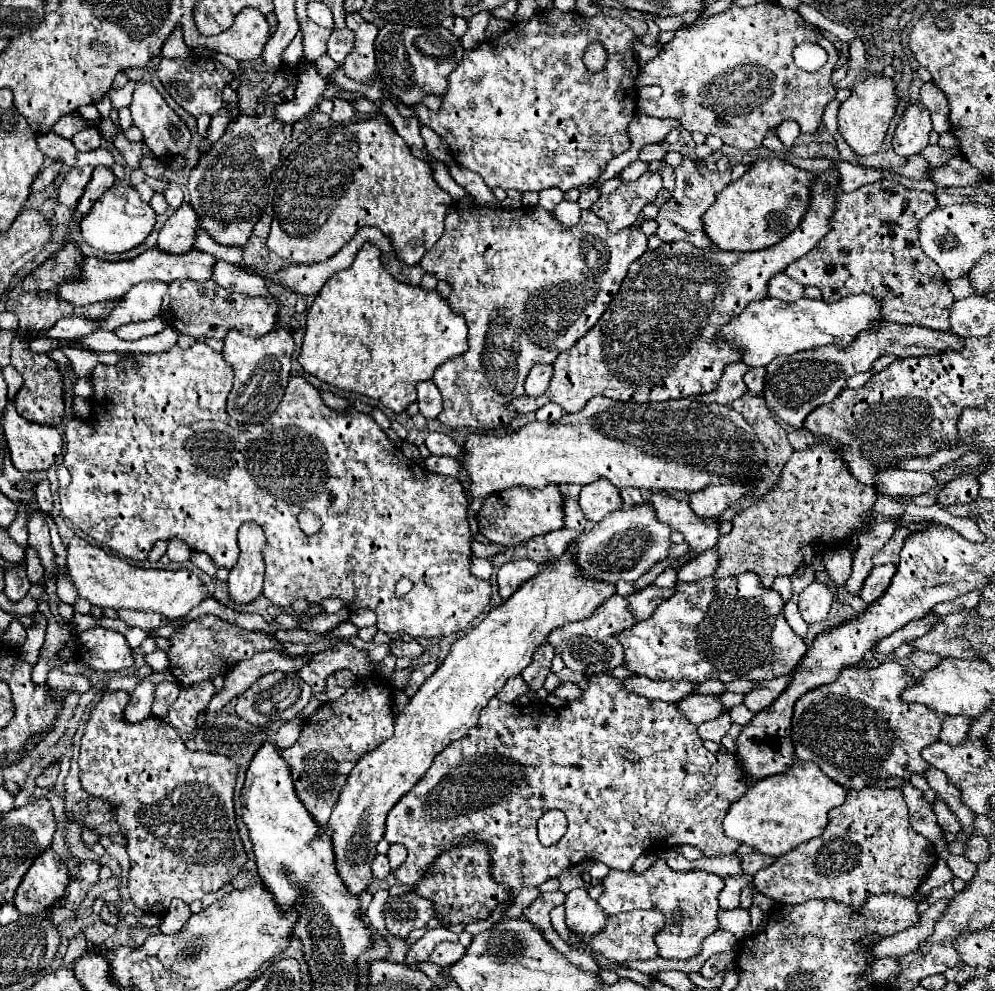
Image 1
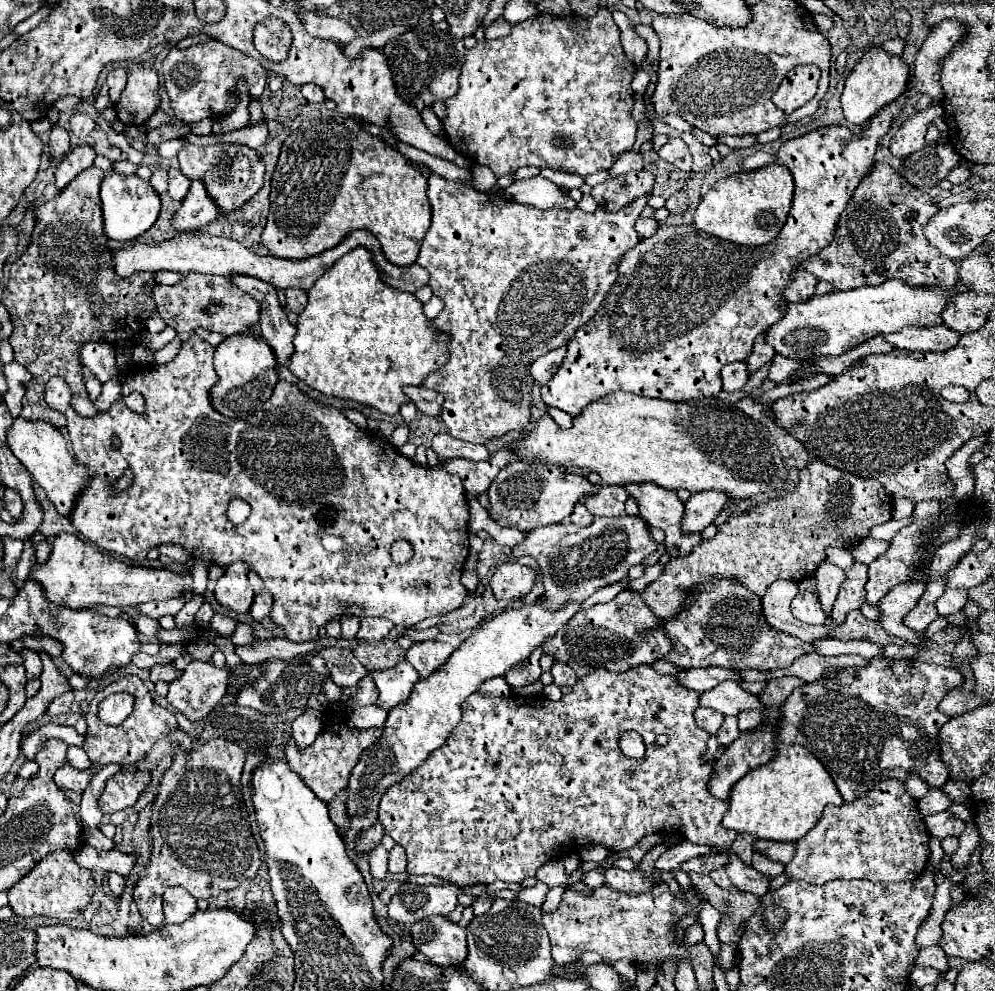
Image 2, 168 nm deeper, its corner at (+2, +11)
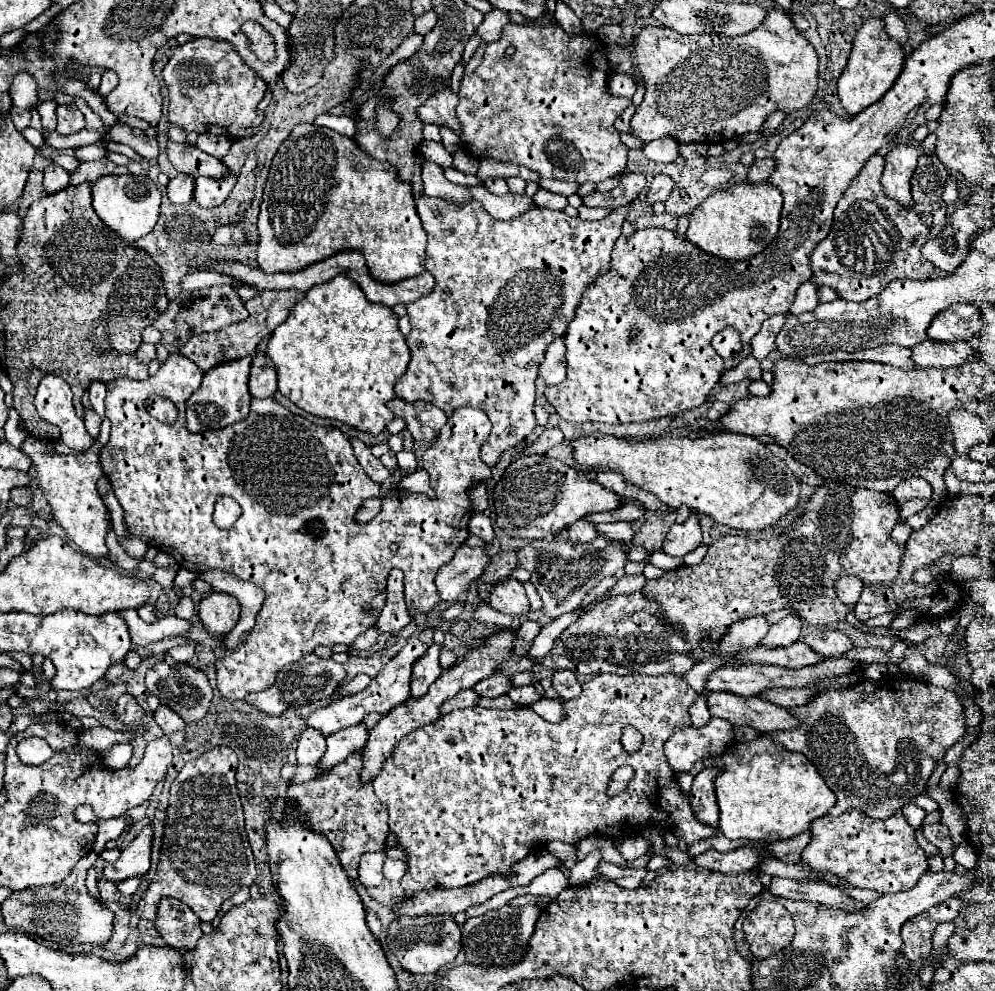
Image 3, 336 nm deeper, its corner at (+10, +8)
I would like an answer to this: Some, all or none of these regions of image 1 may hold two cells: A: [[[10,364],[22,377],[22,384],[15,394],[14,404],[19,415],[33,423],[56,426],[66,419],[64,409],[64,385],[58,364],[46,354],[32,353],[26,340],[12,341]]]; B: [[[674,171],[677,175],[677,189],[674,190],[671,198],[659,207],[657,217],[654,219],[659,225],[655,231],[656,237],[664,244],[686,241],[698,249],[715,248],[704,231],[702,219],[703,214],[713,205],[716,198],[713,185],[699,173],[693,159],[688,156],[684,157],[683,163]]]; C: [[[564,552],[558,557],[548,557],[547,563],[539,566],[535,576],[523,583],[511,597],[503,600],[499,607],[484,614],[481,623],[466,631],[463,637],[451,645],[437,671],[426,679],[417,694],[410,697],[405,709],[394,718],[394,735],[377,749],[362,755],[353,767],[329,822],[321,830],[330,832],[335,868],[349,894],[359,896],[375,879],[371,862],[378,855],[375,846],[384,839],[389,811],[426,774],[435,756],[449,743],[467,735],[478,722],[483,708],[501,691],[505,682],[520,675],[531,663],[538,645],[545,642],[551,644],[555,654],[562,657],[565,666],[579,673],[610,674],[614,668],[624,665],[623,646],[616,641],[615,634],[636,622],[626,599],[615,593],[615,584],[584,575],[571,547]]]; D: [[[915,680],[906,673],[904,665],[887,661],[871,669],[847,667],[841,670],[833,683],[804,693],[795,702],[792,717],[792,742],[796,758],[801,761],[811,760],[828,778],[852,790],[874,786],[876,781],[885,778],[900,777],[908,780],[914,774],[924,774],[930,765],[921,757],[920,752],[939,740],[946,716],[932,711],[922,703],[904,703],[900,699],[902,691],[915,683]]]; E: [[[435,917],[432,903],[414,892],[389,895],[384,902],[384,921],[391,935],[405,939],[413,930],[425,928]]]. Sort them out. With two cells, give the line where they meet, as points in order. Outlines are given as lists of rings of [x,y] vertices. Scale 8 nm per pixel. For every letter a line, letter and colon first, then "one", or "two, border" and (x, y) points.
A: one
B: one
C: two, border (614, 592), (589, 617), (565, 622), (557, 626), (546, 637), (546, 641)
D: one
E: one

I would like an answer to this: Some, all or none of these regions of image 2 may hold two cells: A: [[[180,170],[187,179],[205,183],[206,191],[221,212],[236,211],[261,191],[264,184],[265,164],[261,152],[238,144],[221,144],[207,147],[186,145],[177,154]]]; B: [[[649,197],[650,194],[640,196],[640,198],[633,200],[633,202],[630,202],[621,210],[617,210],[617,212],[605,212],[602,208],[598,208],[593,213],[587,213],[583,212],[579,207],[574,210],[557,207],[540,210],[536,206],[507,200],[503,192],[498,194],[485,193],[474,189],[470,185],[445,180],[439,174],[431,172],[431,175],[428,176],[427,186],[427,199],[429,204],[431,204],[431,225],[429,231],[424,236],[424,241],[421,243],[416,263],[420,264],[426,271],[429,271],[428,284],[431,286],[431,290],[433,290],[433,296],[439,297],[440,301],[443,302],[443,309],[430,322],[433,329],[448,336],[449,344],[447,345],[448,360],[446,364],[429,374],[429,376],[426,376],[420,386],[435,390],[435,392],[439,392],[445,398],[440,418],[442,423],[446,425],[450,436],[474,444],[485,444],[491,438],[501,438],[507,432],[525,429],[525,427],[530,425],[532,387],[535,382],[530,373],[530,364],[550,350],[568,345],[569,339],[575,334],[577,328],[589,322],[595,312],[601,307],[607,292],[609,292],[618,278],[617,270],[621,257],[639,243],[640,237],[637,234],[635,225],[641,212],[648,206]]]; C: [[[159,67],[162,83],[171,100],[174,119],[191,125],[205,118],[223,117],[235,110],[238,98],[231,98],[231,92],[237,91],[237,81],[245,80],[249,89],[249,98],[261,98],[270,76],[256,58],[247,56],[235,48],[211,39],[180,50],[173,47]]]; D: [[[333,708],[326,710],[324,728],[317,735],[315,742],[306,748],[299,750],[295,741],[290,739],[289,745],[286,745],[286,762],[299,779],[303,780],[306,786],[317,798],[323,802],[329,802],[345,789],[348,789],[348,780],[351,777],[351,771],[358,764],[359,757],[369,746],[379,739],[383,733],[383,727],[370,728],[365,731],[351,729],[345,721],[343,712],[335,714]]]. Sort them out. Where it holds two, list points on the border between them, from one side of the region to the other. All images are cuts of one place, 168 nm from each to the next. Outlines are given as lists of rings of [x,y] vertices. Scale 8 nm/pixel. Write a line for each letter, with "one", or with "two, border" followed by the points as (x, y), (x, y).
A: one
B: one
C: one
D: one

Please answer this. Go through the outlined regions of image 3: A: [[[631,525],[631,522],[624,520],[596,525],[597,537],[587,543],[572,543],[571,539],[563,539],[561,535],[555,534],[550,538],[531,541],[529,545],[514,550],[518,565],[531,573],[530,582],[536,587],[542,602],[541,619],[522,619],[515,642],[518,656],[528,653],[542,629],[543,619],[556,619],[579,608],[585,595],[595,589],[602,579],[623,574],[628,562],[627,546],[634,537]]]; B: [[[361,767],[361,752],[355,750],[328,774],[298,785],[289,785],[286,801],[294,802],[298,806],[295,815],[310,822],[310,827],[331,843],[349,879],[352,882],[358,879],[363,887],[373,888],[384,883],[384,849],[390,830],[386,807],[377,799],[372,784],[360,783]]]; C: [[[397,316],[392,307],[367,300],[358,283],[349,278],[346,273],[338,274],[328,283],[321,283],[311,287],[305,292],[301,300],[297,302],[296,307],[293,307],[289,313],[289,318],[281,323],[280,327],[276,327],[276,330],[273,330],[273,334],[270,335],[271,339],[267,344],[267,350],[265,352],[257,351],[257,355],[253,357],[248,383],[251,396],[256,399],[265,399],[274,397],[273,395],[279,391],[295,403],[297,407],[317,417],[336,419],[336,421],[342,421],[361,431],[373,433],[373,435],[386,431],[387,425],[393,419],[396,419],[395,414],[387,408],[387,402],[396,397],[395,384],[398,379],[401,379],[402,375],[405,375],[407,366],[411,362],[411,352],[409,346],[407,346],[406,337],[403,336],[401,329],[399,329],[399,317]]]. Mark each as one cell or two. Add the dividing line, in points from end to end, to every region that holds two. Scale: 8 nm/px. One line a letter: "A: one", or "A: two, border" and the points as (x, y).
A: two, border (598, 533), (603, 533), (610, 539), (620, 539), (629, 543)
B: two, border (383, 851), (367, 851), (360, 857), (357, 869), (358, 878)
C: two, border (265, 352), (265, 355), (276, 369), (278, 390)

